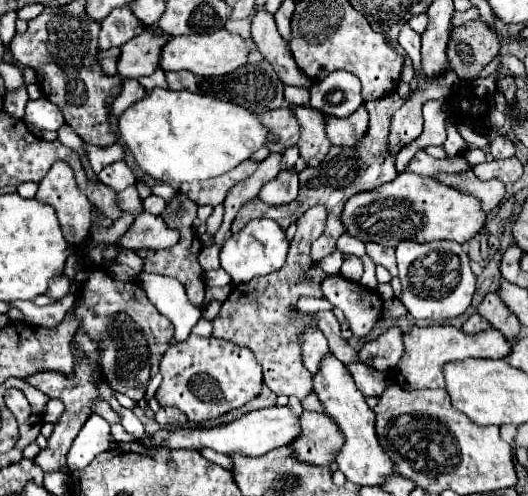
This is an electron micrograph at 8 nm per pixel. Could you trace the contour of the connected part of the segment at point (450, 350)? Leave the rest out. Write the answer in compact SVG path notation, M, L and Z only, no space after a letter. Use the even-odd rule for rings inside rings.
M422 326L410 332L404 332L404 356L396 366L396 374L404 382L396 382L404 390L426 390L426 388L444 388L442 366L452 360L464 358L504 358L510 352L512 344L494 328L488 328L480 334L464 334L454 326Z

